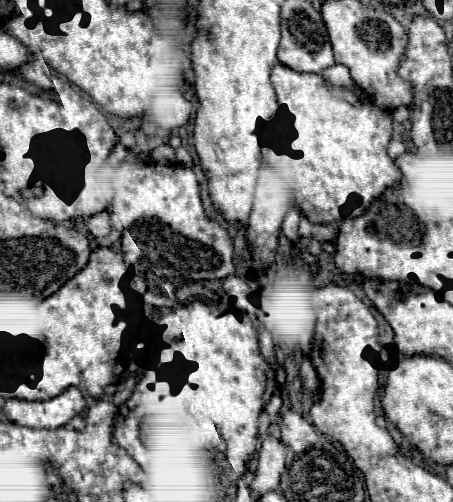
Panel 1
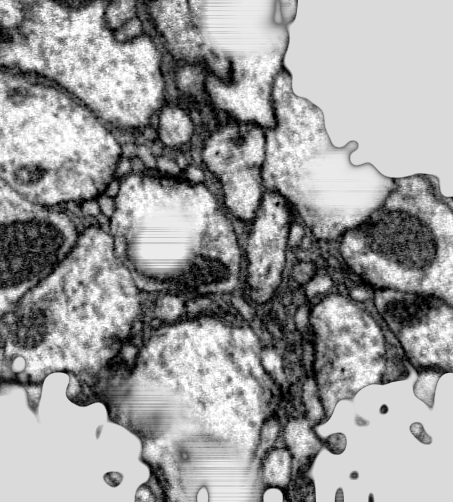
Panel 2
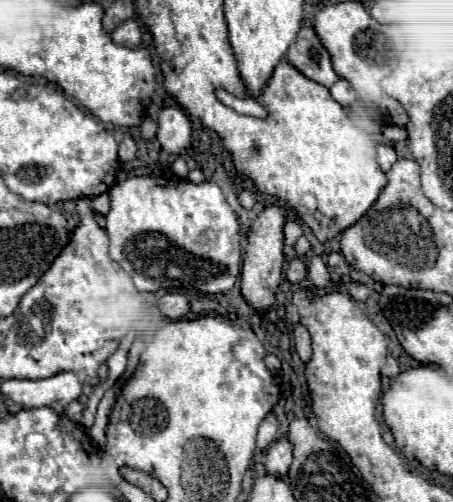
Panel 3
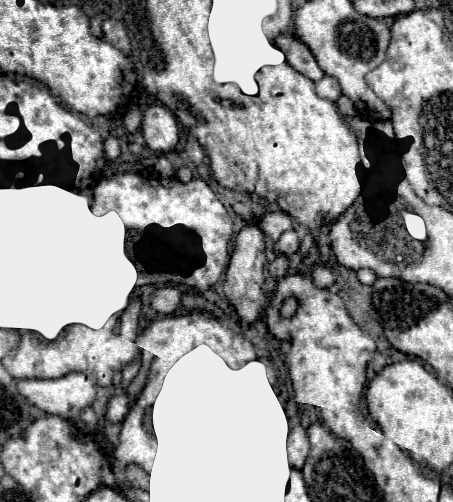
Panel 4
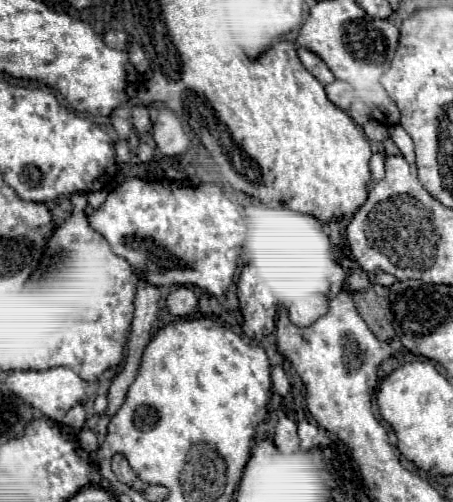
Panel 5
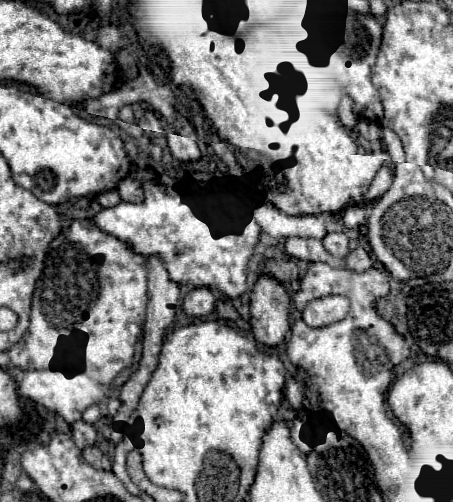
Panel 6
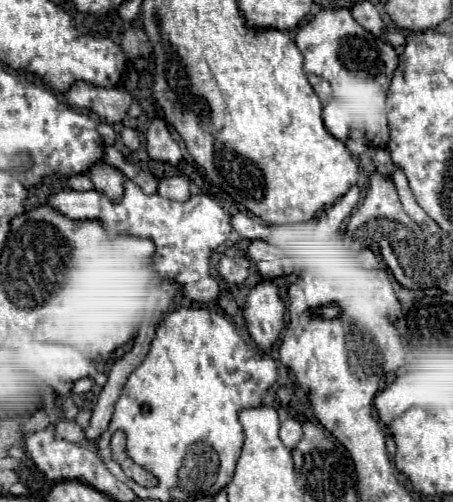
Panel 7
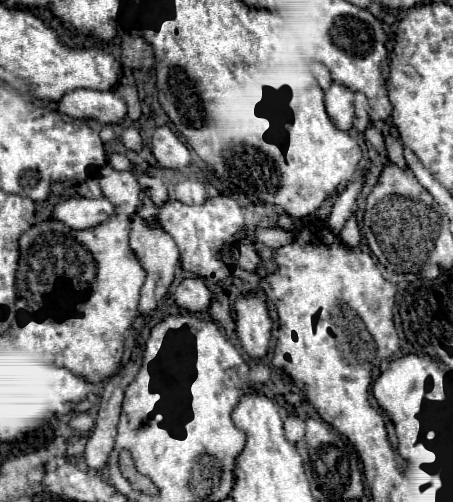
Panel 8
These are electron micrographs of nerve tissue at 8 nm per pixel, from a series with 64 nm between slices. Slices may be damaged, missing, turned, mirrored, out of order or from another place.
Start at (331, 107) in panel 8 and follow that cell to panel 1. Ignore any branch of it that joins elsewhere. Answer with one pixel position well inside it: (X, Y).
(337, 75)

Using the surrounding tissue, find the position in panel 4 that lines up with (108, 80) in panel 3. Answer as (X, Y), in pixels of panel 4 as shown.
(95, 76)

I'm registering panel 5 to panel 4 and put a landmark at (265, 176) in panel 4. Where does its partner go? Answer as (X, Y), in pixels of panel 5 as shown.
(278, 180)

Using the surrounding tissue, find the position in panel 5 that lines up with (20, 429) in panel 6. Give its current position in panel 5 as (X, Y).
(6, 426)

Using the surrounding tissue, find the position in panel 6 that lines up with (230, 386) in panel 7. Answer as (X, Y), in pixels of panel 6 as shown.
(241, 394)

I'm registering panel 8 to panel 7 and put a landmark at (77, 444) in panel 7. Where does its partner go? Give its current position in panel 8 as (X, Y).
(81, 465)

